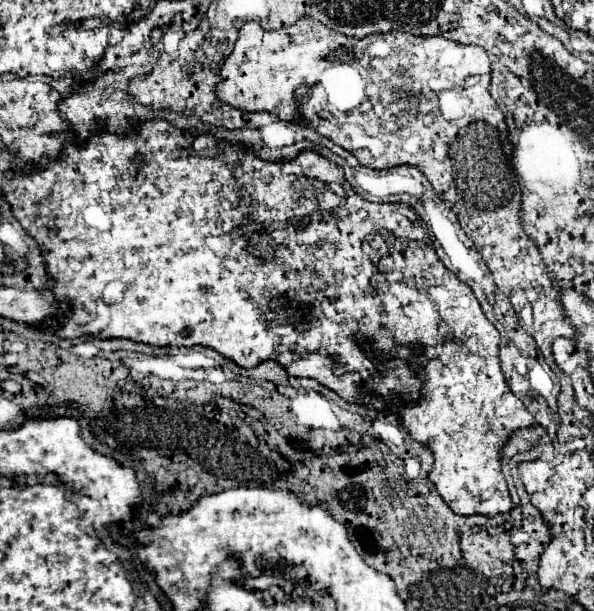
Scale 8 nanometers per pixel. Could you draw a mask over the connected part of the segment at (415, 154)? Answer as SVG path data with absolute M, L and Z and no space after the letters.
M303 17L295 25L277 31L263 31L255 21L245 23L239 31L233 53L225 59L219 71L215 95L221 103L229 103L241 111L267 111L277 115L281 121L303 121L305 127L353 153L359 165L377 171L393 169L397 165L417 167L429 179L435 193L453 205L461 229L469 239L473 239L493 275L495 285L509 297L515 313L519 315L521 327L535 339L547 365L559 377L561 393L557 403L575 403L569 377L553 361L551 343L559 335L575 337L577 329L565 323L563 307L557 301L557 291L553 287L553 277L547 271L539 249L521 229L521 189L509 155L513 147L505 137L507 127L503 111L487 91L489 81L491 63L483 47L461 45L445 37L415 37L403 31L375 33L357 39L341 35L313 17Z

